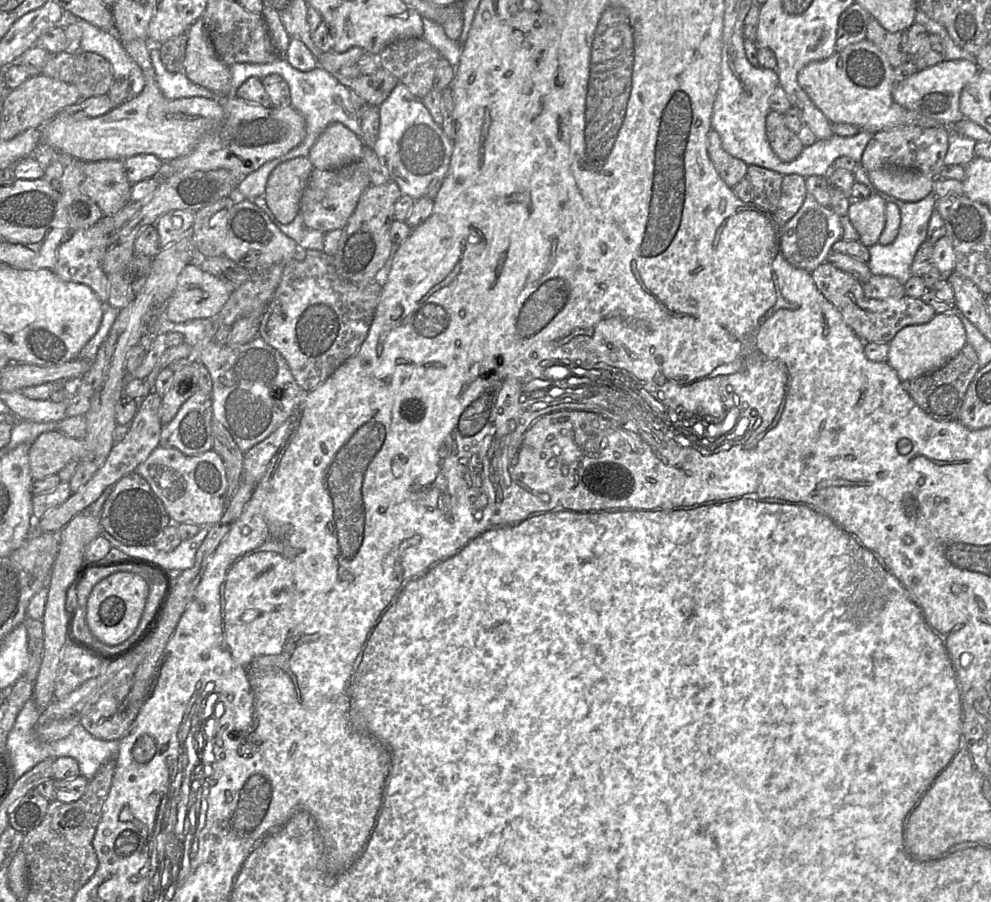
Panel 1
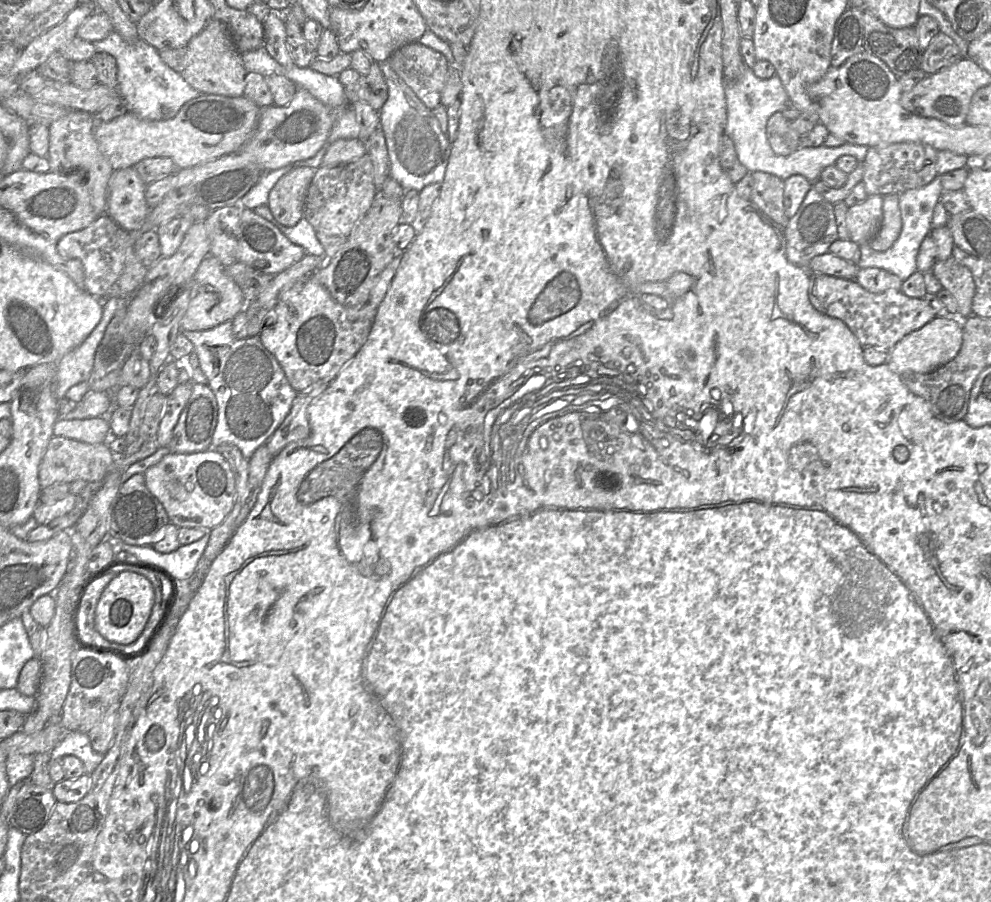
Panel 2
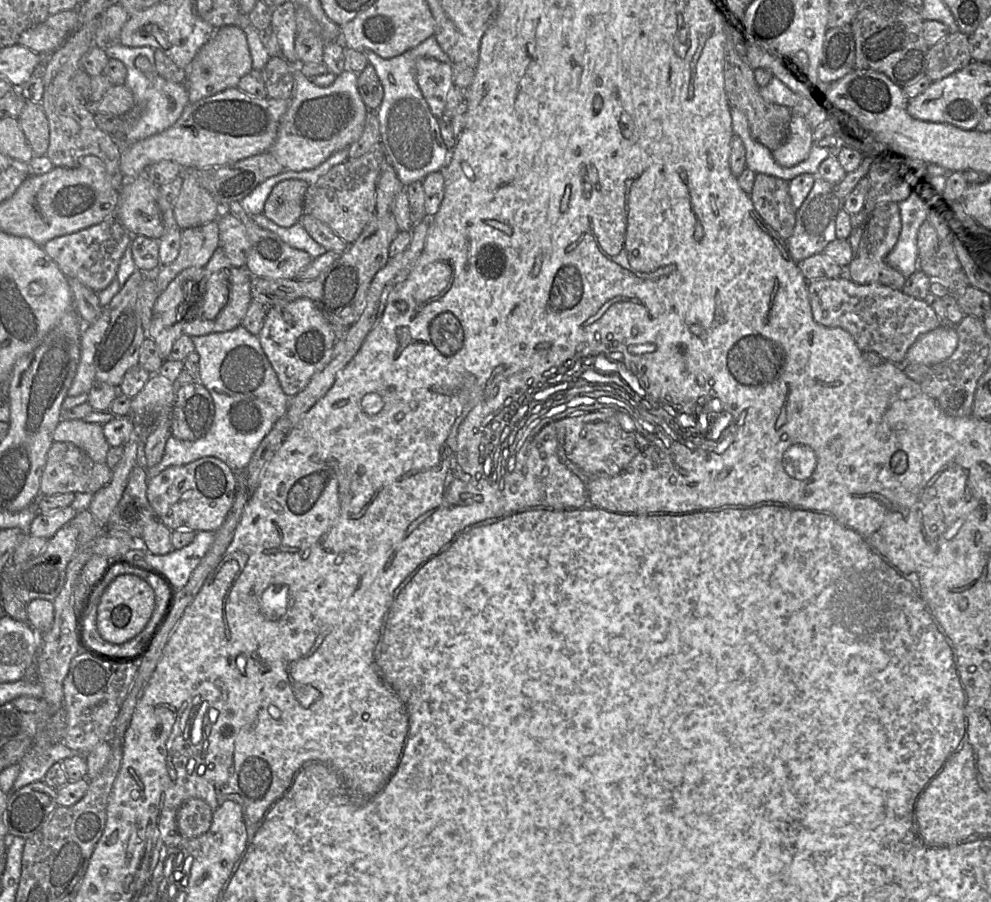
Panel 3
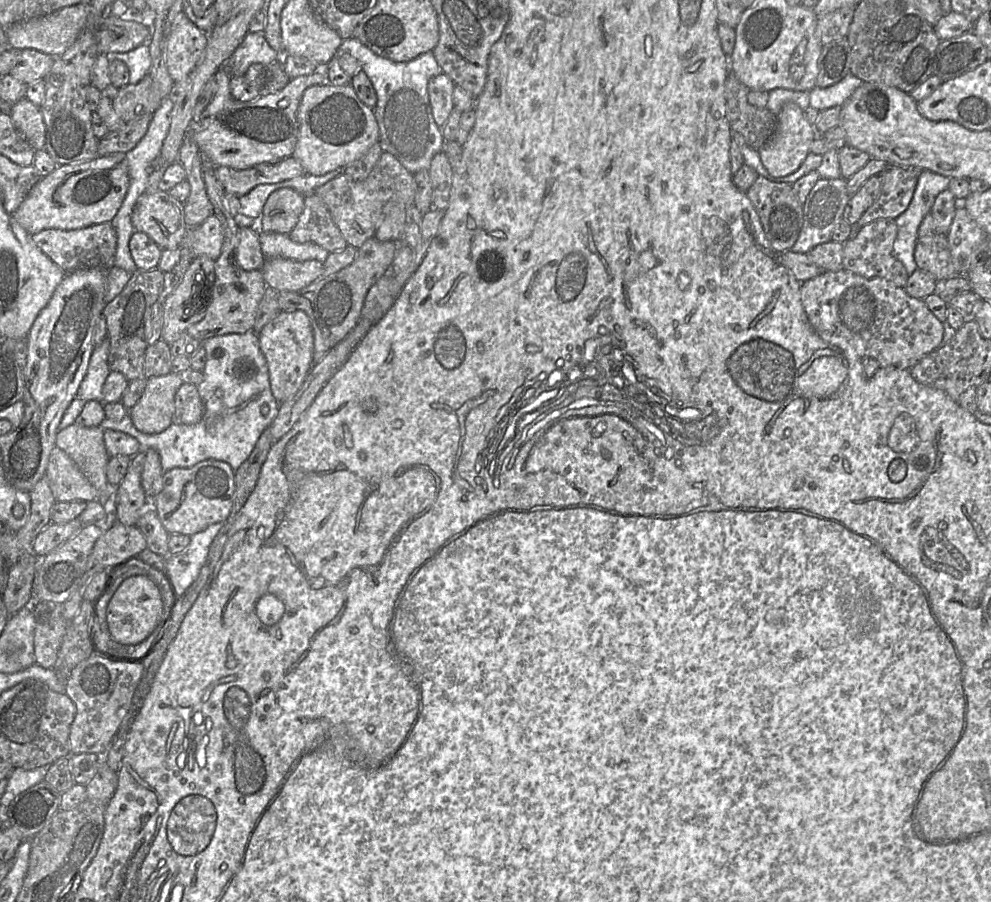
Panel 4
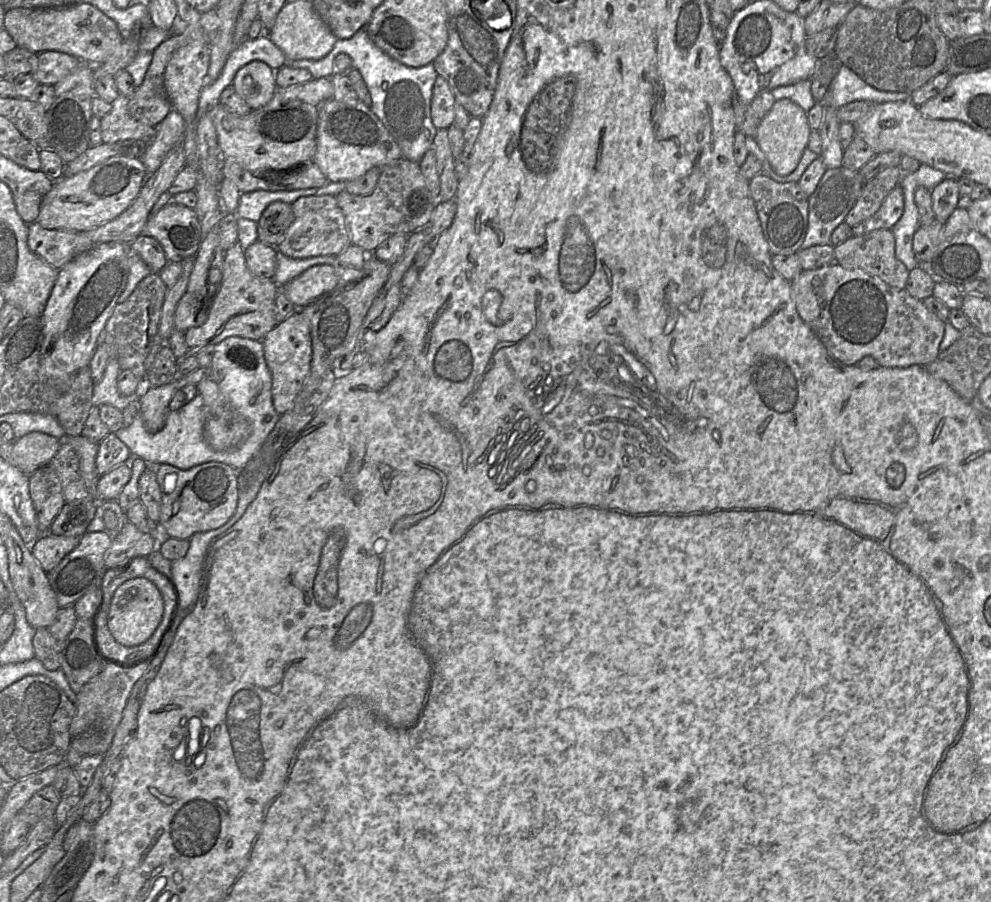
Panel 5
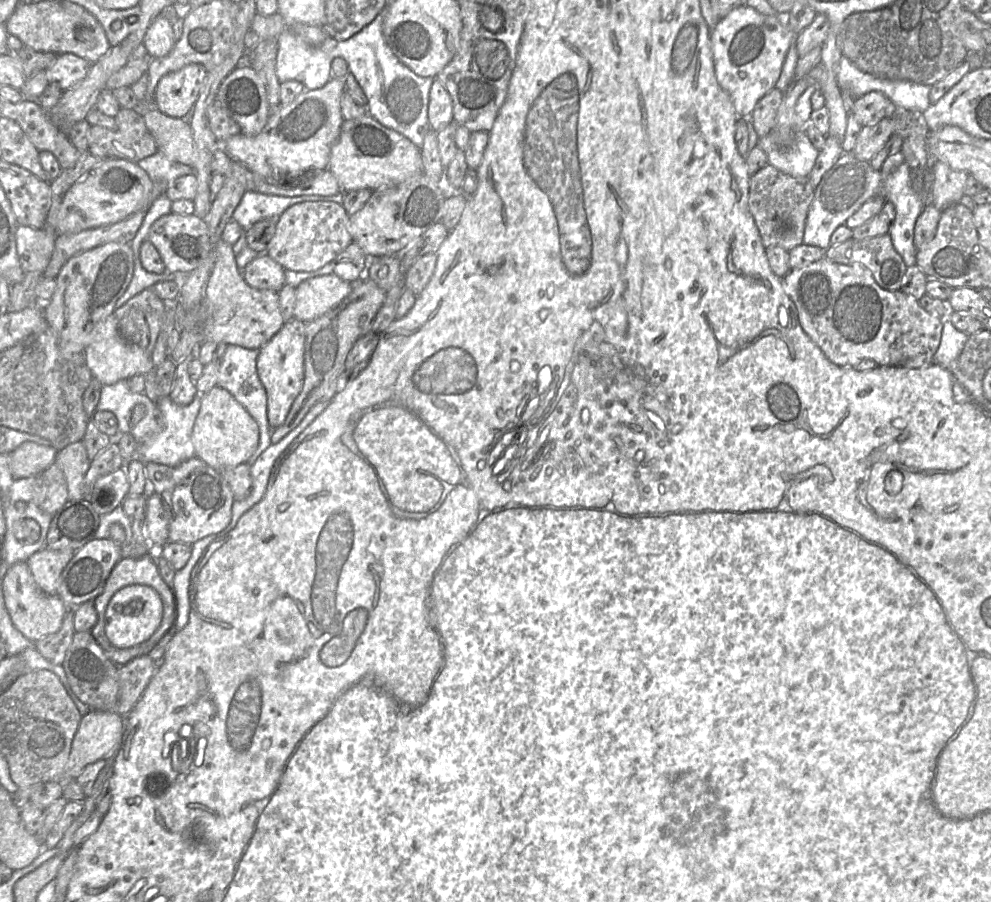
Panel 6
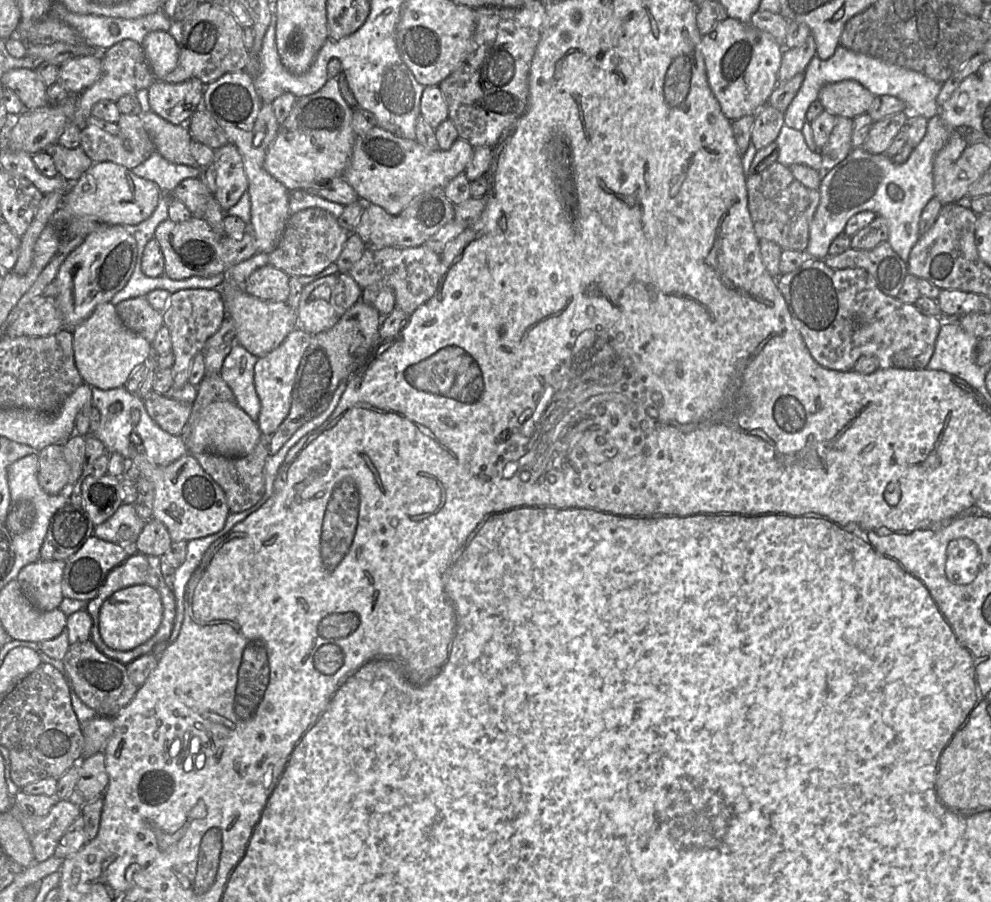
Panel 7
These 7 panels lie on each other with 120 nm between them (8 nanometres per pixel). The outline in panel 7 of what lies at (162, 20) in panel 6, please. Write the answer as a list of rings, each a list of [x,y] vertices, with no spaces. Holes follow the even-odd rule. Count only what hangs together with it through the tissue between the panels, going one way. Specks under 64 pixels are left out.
[[[168,31],[150,32],[142,45],[156,80],[162,81],[177,67],[180,45]]]

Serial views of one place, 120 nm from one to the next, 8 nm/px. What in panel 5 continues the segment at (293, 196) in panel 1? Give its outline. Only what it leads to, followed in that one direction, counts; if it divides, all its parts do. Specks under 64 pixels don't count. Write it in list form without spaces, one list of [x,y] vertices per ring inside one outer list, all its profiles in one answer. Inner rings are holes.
[[[275,201],[263,211],[257,222],[257,240],[277,247],[294,221],[291,204]]]

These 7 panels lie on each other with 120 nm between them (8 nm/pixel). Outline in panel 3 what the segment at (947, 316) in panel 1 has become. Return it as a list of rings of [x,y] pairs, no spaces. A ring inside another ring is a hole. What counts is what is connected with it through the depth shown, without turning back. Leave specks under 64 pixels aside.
[[[941,324],[916,339],[906,353],[905,363],[937,364],[949,358],[957,345],[958,335],[955,326]]]

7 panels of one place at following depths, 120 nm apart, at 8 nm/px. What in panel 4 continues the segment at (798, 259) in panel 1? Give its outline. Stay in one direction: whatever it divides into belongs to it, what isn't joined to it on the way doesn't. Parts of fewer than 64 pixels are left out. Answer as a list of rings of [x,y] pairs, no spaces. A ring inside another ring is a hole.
[[[820,178],[803,204],[803,224],[790,251],[808,253],[815,246],[832,240],[833,230],[843,218],[850,197],[847,179]]]

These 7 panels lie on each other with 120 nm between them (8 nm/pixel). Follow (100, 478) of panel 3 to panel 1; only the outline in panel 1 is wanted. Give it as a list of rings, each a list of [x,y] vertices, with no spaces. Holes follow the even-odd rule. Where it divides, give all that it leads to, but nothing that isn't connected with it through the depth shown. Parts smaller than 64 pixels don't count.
[[[58,431],[42,433],[30,446],[29,466],[33,480],[58,474],[70,461],[93,460],[94,454],[83,440]]]

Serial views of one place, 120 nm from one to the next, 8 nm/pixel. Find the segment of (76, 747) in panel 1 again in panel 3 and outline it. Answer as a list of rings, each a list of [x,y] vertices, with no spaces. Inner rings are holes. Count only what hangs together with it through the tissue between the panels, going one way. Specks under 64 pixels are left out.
[[[63,742],[55,743],[49,747],[32,748],[18,763],[20,772],[13,784],[13,790],[20,788],[36,781],[44,781],[44,777],[49,768],[66,758],[81,754],[68,748]]]

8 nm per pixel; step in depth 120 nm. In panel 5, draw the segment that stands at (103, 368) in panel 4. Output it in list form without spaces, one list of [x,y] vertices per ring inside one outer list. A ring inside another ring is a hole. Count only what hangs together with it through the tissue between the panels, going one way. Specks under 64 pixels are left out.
[[[111,355],[106,364],[103,378],[94,384],[92,402],[95,406],[111,405],[123,411],[134,400],[140,399],[140,393],[129,396],[122,395],[117,388],[117,378],[121,368],[116,358]]]

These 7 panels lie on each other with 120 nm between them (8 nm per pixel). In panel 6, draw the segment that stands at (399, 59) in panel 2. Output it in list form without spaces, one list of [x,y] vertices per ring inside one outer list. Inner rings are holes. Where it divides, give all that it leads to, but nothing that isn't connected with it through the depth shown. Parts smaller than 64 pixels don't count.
[[[435,78],[429,93],[428,120],[431,129],[438,132],[453,122],[453,103],[445,86]]]

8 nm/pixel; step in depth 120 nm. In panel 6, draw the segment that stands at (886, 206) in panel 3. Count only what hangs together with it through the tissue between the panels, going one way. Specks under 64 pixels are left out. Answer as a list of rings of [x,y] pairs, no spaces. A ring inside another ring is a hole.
[[[889,233],[834,244],[825,251],[825,257],[839,264],[863,264],[883,289],[896,291],[903,285],[907,266],[895,250]]]

